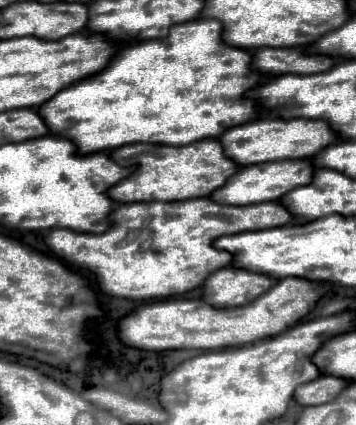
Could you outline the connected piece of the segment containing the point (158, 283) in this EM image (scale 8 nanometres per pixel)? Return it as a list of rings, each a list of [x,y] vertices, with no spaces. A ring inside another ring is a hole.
[[[192,198],[182,202],[134,202],[120,204],[112,212],[112,228],[104,234],[82,234],[66,228],[56,228],[48,234],[48,248],[62,260],[72,262],[78,268],[88,268],[96,274],[100,290],[108,296],[128,298],[128,300],[150,300],[150,298],[170,298],[190,292],[204,284],[208,274],[232,264],[232,254],[214,248],[214,240],[224,234],[238,234],[246,230],[264,230],[274,226],[286,226],[292,222],[290,214],[278,206],[278,202],[262,202],[258,206],[222,206],[210,202],[210,198]]]

